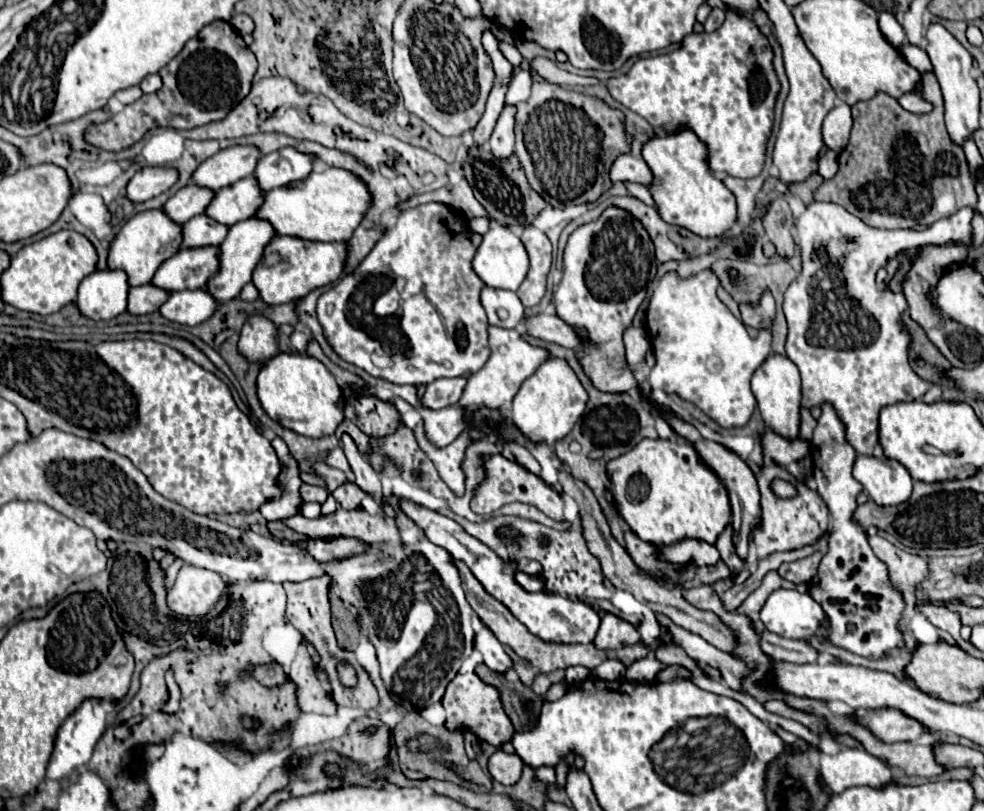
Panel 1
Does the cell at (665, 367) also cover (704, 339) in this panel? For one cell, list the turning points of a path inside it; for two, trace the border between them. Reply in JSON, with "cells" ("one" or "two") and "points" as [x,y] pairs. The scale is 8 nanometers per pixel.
{"cells":"one","points":[[679,367]]}

